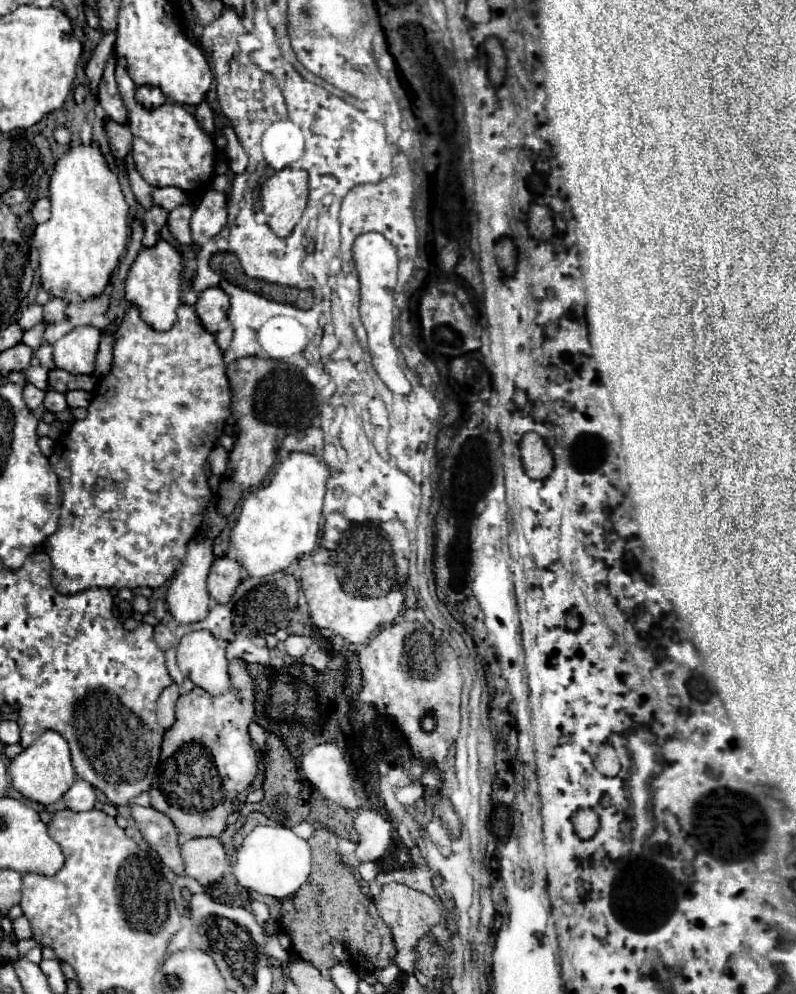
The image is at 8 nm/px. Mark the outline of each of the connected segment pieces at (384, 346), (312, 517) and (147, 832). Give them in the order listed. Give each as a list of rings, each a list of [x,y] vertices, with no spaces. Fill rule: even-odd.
[[[368,232],[356,238],[354,242],[354,260],[356,260],[356,270],[360,276],[360,316],[362,324],[368,332],[368,348],[372,354],[372,364],[382,378],[382,382],[394,392],[408,396],[412,392],[412,386],[408,378],[404,376],[404,370],[398,364],[398,350],[392,344],[392,326],[394,326],[394,286],[396,286],[396,274],[398,274],[398,256],[392,248],[392,244],[376,232]]]
[[[290,452],[286,458],[282,458],[274,468],[270,484],[250,492],[244,498],[240,518],[230,532],[228,556],[238,560],[250,576],[260,578],[282,572],[292,560],[312,552],[318,544],[328,478],[328,464],[318,454]]]
[[[132,806],[132,818],[144,840],[158,852],[164,866],[168,866],[176,876],[186,876],[180,844],[176,842],[176,826],[172,824],[172,820],[152,806]]]

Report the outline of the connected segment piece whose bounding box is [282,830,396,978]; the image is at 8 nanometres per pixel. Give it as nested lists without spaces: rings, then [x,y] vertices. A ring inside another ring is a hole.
[[[316,830],[314,836],[310,838],[310,848],[312,848],[312,874],[308,876],[308,882],[290,898],[284,898],[282,900],[282,928],[284,932],[290,936],[292,940],[292,948],[294,952],[310,962],[312,966],[316,966],[324,978],[330,978],[330,968],[334,966],[334,960],[330,960],[332,964],[324,964],[324,956],[328,956],[328,946],[330,946],[330,940],[340,940],[348,950],[350,950],[350,958],[352,958],[352,966],[360,972],[374,972],[378,968],[384,968],[388,966],[394,956],[396,956],[396,946],[392,942],[392,934],[388,930],[388,926],[384,926],[380,914],[376,912],[376,906],[374,906],[374,900],[370,896],[366,896],[360,886],[358,886],[358,880],[354,878],[354,874],[346,868],[344,862],[338,860],[338,852],[336,852],[336,836],[326,832],[326,830]]]

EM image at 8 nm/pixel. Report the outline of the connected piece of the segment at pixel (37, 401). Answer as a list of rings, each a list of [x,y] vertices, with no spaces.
[[[26,384],[24,386],[24,402],[26,402],[26,406],[30,408],[30,410],[36,410],[38,406],[42,406],[42,402],[44,402],[44,392],[42,390],[38,390],[34,384]]]

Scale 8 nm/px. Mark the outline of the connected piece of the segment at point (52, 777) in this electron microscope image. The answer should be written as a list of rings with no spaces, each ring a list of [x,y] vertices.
[[[46,730],[32,746],[22,750],[8,766],[12,786],[28,800],[38,804],[54,804],[76,780],[76,772],[70,762],[68,742],[54,730]]]

